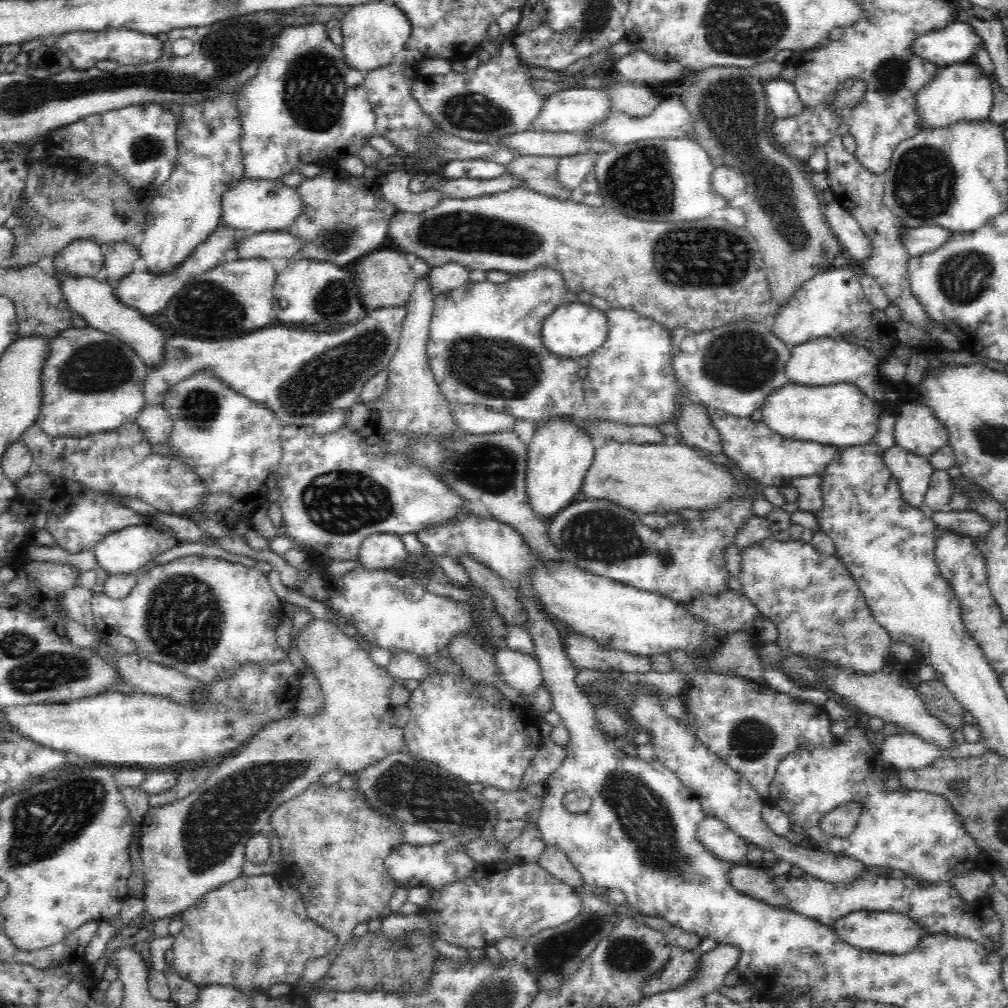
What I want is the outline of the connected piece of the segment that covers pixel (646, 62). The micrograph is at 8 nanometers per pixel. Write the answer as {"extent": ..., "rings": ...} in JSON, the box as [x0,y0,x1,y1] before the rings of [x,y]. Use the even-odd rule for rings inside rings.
{"extent":[614,48,683,86],"rings":[[[633,48],[629,54],[614,60],[614,72],[623,80],[640,82],[650,86],[667,83],[683,73],[676,61],[661,61],[640,49]]]}

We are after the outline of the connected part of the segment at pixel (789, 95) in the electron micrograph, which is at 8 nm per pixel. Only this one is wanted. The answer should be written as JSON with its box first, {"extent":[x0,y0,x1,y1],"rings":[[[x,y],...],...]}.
{"extent":[764,78,805,119],"rings":[[[782,78],[764,83],[768,110],[776,119],[798,116],[805,108],[795,86]]]}

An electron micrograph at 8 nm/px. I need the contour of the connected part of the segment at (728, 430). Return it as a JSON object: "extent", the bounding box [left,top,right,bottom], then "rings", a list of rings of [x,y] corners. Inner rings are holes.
{"extent":[707,410,842,488],"rings":[[[707,410],[709,421],[719,432],[723,454],[732,458],[738,468],[760,486],[780,488],[790,486],[794,478],[821,475],[828,461],[837,457],[842,447],[826,446],[819,442],[787,439],[772,432],[764,421],[752,421],[722,411]]]}

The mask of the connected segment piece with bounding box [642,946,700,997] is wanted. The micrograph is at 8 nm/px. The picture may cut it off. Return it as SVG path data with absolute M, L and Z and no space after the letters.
M671 946L670 958L665 965L664 970L660 974L654 974L652 978L648 978L648 982L644 984L642 993L644 997L652 996L656 993L668 992L674 990L678 986L684 986L692 980L694 970L699 968L700 951L682 950L677 946Z

